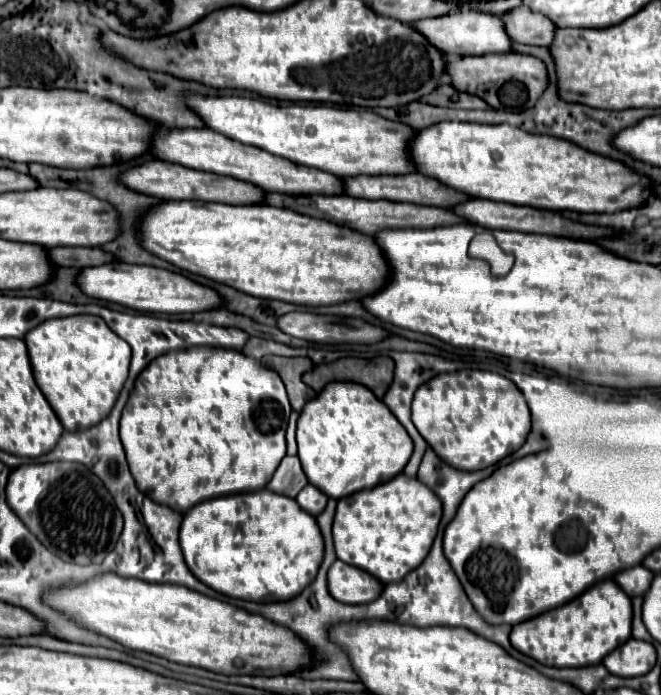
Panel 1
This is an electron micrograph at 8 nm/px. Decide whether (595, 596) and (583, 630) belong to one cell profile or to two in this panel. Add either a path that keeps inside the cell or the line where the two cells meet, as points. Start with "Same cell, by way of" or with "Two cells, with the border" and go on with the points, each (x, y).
Same cell, by way of (585, 628)

